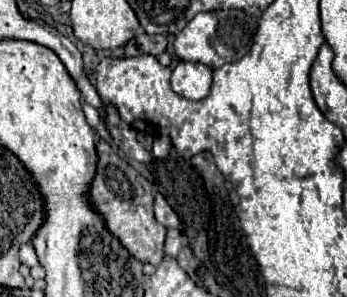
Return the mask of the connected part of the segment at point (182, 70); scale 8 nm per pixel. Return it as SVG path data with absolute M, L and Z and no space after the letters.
M179 62L171 76L171 88L189 100L203 100L209 96L213 70L197 62Z

